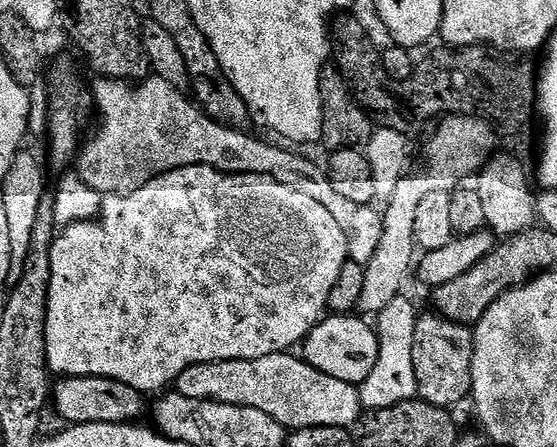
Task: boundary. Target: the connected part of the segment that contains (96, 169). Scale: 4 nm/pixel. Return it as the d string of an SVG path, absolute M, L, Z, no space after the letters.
M149 74L137 83L103 77L93 80L90 95L96 98L96 107L100 110L100 128L89 143L87 140L81 146L74 171L101 197L129 195L134 189L142 189L142 185L151 179L183 167L212 167L230 175L264 175L319 201L333 215L334 221L338 221L342 233L346 233L351 262L363 265L374 257L374 249L378 249L378 241L382 241L384 232L383 214L375 211L375 206L358 205L340 196L334 185L330 185L327 170L314 160L299 155L296 152L299 150L275 147L264 139L247 135L247 130L216 122L185 92L174 89L174 85L157 75Z

